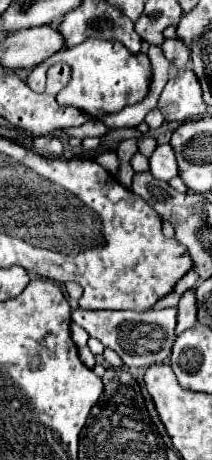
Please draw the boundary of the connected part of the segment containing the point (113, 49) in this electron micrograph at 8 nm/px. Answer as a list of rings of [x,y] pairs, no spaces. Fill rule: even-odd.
[[[87,39],[77,47],[71,49],[61,49],[41,65],[37,65],[29,79],[27,85],[35,93],[45,93],[45,73],[51,65],[55,63],[65,63],[69,65],[71,79],[69,83],[57,93],[57,101],[61,105],[73,105],[85,111],[89,117],[101,117],[107,113],[117,113],[127,105],[135,105],[143,101],[143,97],[149,91],[151,83],[151,63],[149,57],[143,53],[129,53],[121,43],[117,41],[103,41],[103,39]]]

